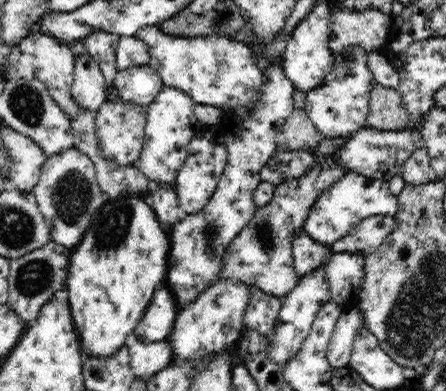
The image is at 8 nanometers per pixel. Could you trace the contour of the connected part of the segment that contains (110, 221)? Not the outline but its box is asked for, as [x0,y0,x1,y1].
[65,196,170,359]

